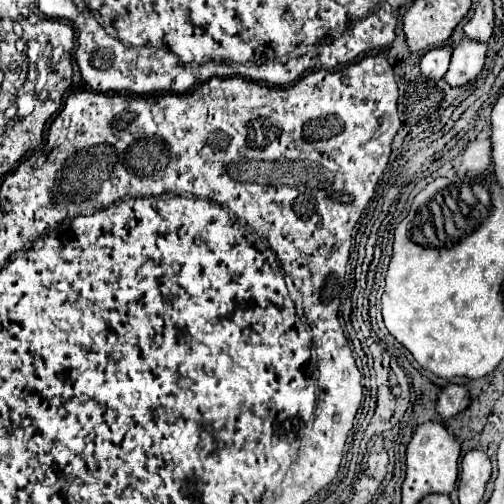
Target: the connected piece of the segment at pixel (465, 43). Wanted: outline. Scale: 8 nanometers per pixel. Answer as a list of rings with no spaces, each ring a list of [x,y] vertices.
[[[464,38],[452,52],[450,68],[444,74],[444,80],[452,88],[458,88],[458,86],[472,82],[484,66],[486,48],[488,48],[488,44],[484,44],[484,42],[474,42],[474,40]]]

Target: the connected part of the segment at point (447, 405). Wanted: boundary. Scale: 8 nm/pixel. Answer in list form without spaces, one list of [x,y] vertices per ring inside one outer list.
[[[450,384],[446,386],[440,396],[438,396],[438,402],[436,402],[436,412],[444,418],[444,420],[450,420],[454,416],[458,416],[460,412],[464,412],[470,404],[470,398],[468,398],[468,390],[464,386],[458,386],[458,384]]]

